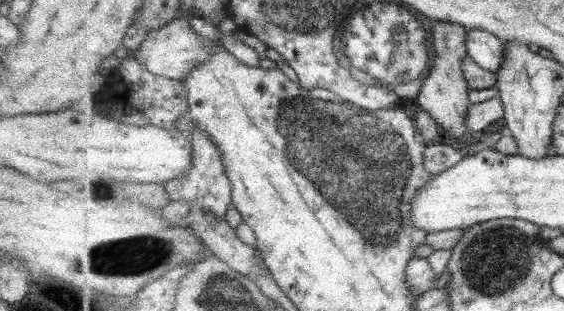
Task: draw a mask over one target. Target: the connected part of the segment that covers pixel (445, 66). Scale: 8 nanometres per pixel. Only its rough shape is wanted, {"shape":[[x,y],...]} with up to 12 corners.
{"shape":[[434,21],[435,62],[415,100],[467,145],[468,29]]}

